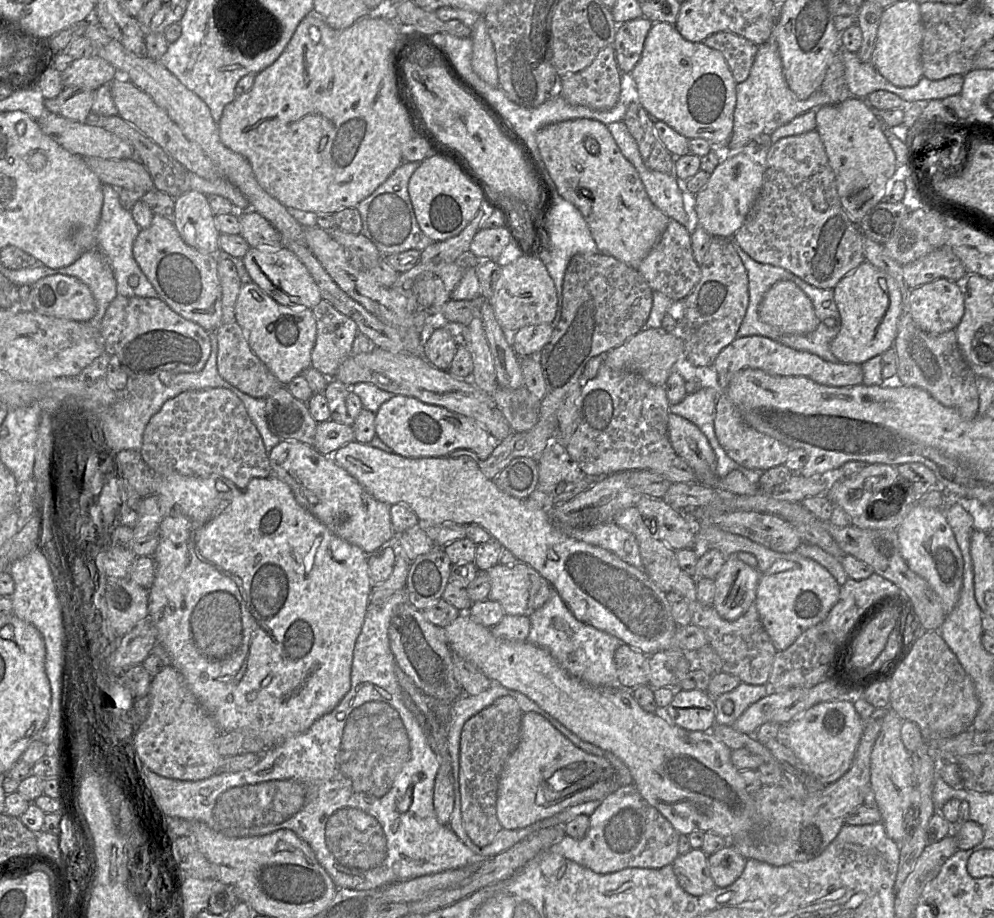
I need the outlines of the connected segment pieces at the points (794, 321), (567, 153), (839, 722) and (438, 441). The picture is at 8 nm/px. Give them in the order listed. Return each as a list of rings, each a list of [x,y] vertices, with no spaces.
[[[792,281],[773,284],[758,306],[759,318],[787,334],[813,332],[819,320],[811,300]]]
[[[588,118],[562,121],[541,128],[536,141],[558,195],[580,211],[598,251],[637,269],[670,218],[652,203],[637,170],[621,153],[607,125]]]
[[[850,700],[815,704],[782,726],[782,739],[800,762],[825,786],[840,779],[850,768],[862,739],[864,722]]]
[[[394,395],[390,398],[387,402],[383,403],[377,412],[375,413],[375,435],[388,447],[390,447],[393,453],[400,455],[406,458],[436,458],[436,457],[444,457],[451,454],[453,451],[456,450],[468,450],[473,452],[479,459],[486,460],[491,453],[494,451],[496,444],[498,443],[489,432],[478,422],[474,419],[451,412],[443,407],[431,405],[424,403],[416,398],[409,397],[409,396],[402,396],[402,395]]]

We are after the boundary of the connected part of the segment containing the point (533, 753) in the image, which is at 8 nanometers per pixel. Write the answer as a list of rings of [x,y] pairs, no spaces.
[[[528,712],[522,717],[518,746],[500,775],[497,817],[504,829],[524,828],[568,807],[602,801],[620,787],[620,777],[607,759],[583,751],[543,716]]]

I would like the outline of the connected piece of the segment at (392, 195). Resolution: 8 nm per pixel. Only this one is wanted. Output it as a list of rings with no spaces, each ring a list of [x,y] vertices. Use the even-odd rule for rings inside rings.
[[[402,162],[388,178],[355,207],[362,221],[361,234],[368,238],[383,256],[408,250],[422,251],[432,241],[421,231],[408,193],[408,183],[420,162]]]

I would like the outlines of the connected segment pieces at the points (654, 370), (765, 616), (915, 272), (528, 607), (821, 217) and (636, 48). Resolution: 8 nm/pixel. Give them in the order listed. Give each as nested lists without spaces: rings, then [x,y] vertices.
[[[643,328],[622,344],[608,351],[603,359],[612,370],[631,369],[638,372],[645,380],[655,386],[664,386],[676,361],[682,356],[683,341],[673,332],[661,328]]]
[[[699,522],[695,529],[696,543],[693,549],[698,553],[717,549],[726,558],[739,552],[751,553],[756,557],[759,582],[755,604],[760,621],[777,651],[787,649],[804,631],[824,621],[837,603],[840,585],[836,579],[822,565],[801,556],[797,551],[776,552],[710,522]]]
[[[941,246],[902,266],[903,277],[909,289],[939,278],[958,281],[967,271],[951,247]]]
[[[496,564],[485,571],[490,579],[488,600],[498,602],[506,615],[530,616],[549,599],[554,587],[528,564]]]
[[[766,167],[760,193],[733,239],[754,261],[782,267],[820,289],[834,289],[845,275],[866,260],[863,234],[841,204],[825,211],[816,210],[809,198],[793,186],[786,174],[773,167]]]
[[[646,17],[618,23],[613,47],[621,73],[631,73],[641,58],[644,42],[653,22]]]

